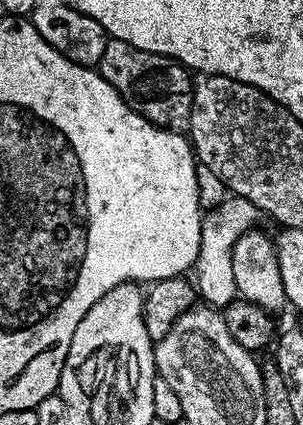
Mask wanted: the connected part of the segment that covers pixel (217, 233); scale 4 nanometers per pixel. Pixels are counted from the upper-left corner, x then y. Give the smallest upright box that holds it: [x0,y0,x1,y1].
[194,196,261,308]

